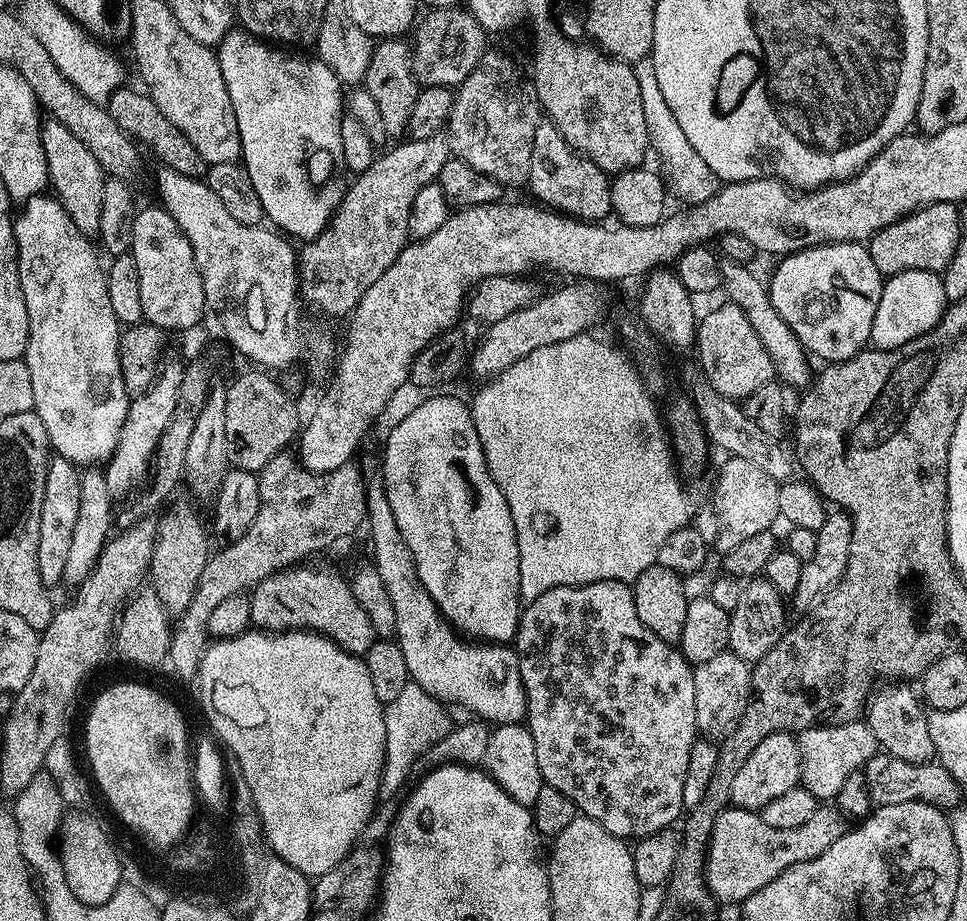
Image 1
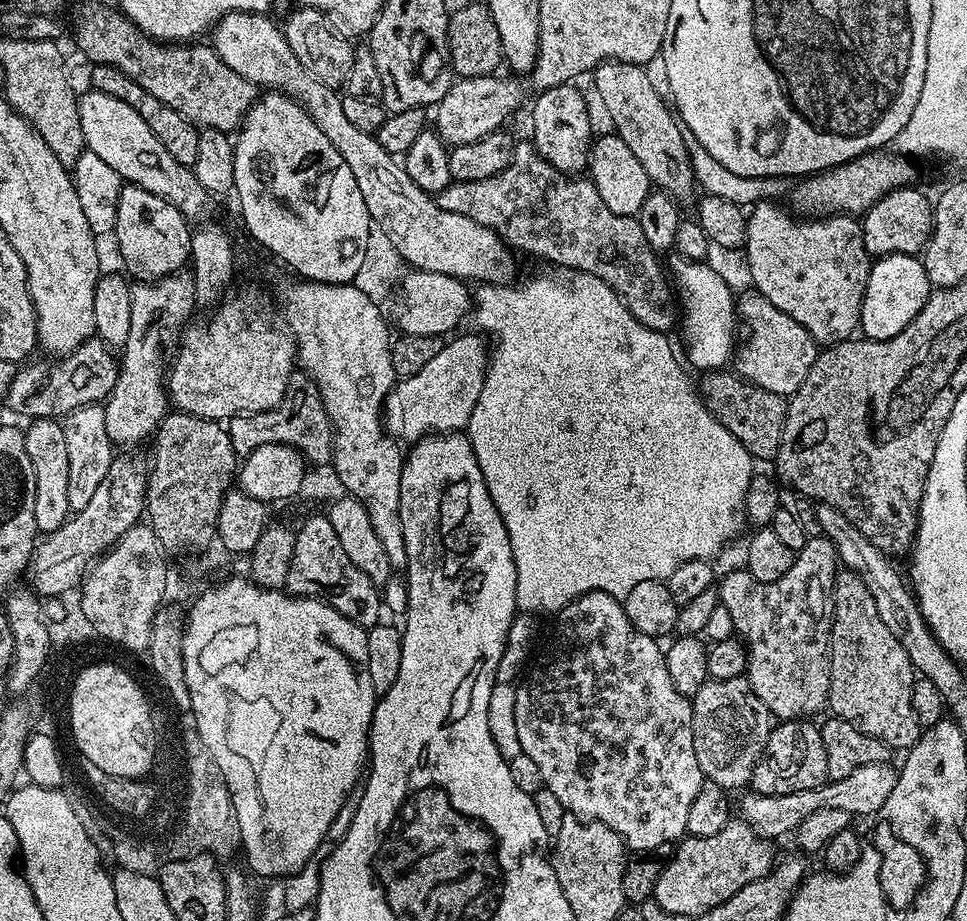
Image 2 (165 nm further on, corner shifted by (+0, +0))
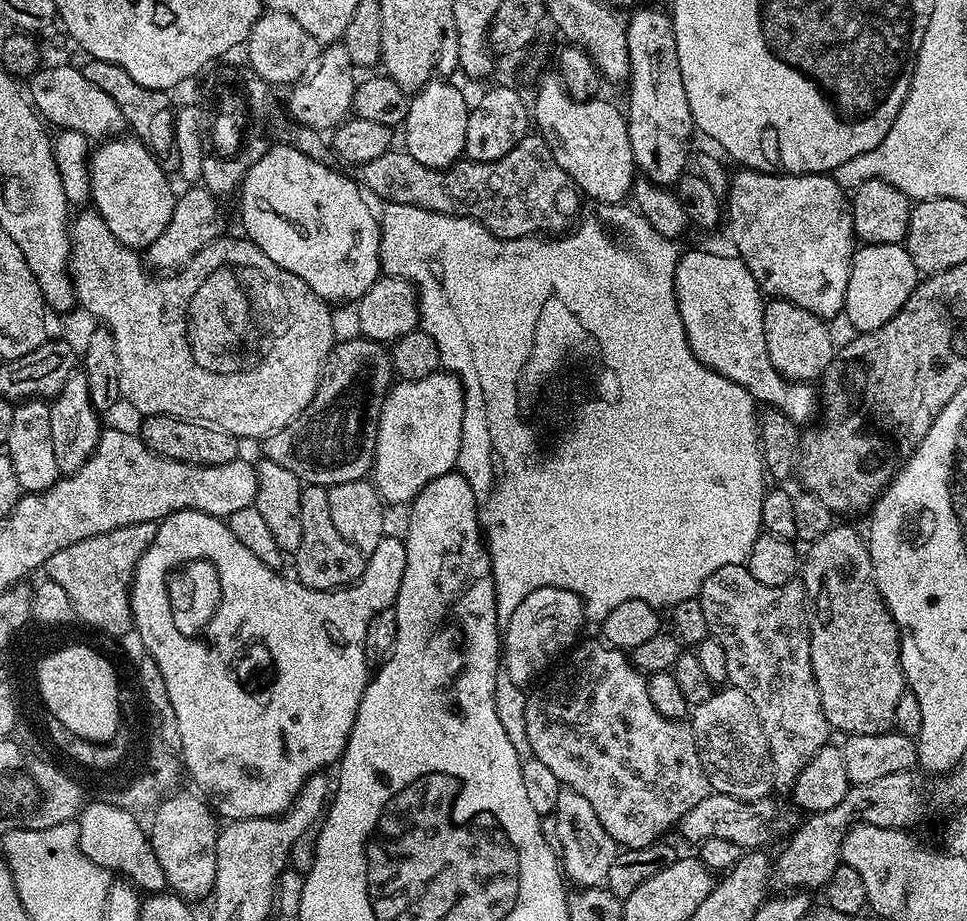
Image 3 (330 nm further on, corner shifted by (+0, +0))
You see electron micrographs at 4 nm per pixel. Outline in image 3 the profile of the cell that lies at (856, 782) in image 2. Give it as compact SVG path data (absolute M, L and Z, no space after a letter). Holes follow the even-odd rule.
M712 792L690 814L681 818L678 832L688 840L699 842L701 840L725 840L734 842L741 850L760 850L764 843L772 836L776 828L776 804L772 798L763 800L739 800L721 792Z

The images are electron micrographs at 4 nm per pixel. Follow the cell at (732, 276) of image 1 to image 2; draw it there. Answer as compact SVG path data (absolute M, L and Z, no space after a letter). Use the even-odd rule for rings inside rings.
M605 61L592 72L596 94L608 114L613 126L611 129L633 151L634 158L641 163L653 185L677 201L691 201L693 192L696 192L696 183L686 146L687 137L647 72L645 67L638 64Z

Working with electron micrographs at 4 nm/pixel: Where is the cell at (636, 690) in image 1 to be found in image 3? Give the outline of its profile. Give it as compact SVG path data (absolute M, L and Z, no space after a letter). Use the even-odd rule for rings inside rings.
M597 638L597 640L586 640L577 643L567 653L563 663L543 683L536 686L541 686L541 688L533 687L531 689L533 692L529 691L527 693L526 738L530 738L530 750L533 757L538 762L543 762L552 771L554 778L558 778L560 785L570 790L578 790L578 794L582 794L582 798L586 798L590 802L590 806L594 806L594 814L598 814L598 822L602 822L602 826L606 826L606 834L610 834L610 838L615 840L621 849L645 848L657 843L663 837L660 836L663 832L668 832L671 828L673 831L679 825L683 816L690 814L690 810L694 810L694 806L698 806L698 802L702 802L702 798L709 796L710 785L706 774L702 770L702 762L698 758L696 739L691 727L683 720L662 718L662 714L658 714L658 710L654 710L654 706L650 706L648 676L635 667L629 653L619 648L613 648L611 644L600 638Z

